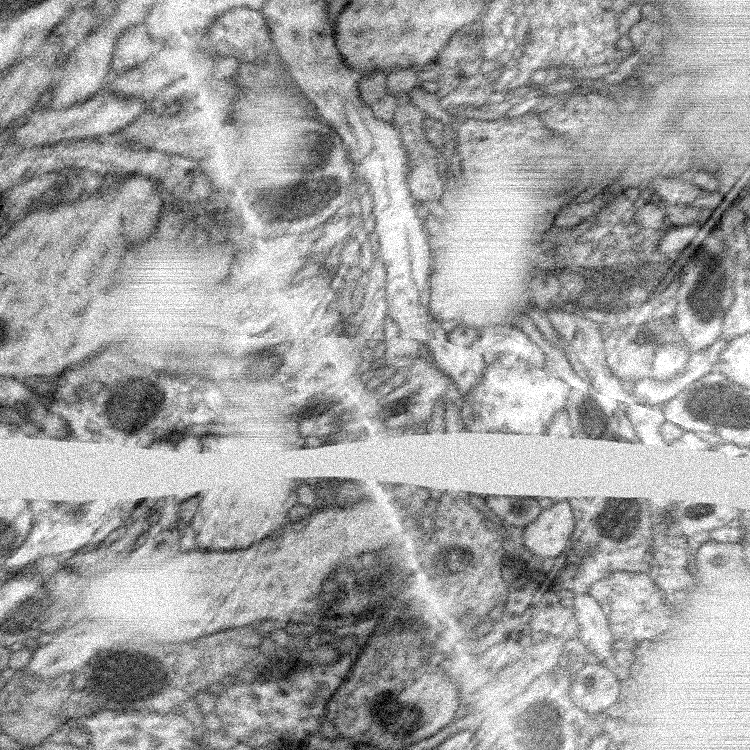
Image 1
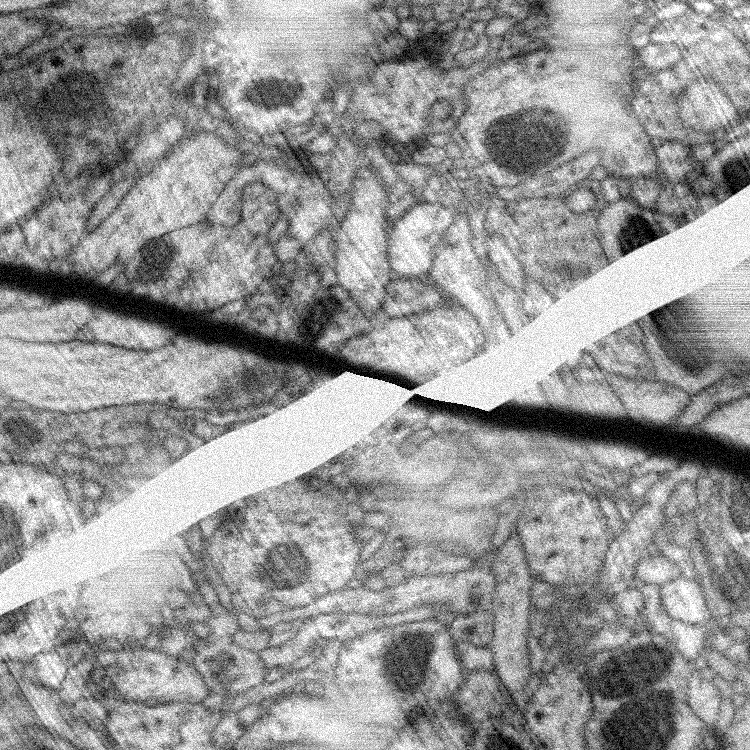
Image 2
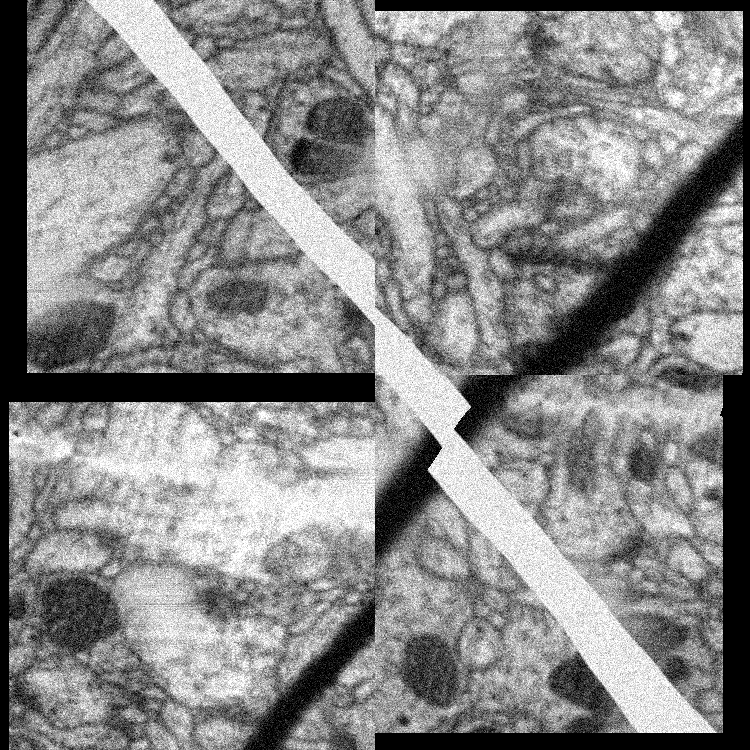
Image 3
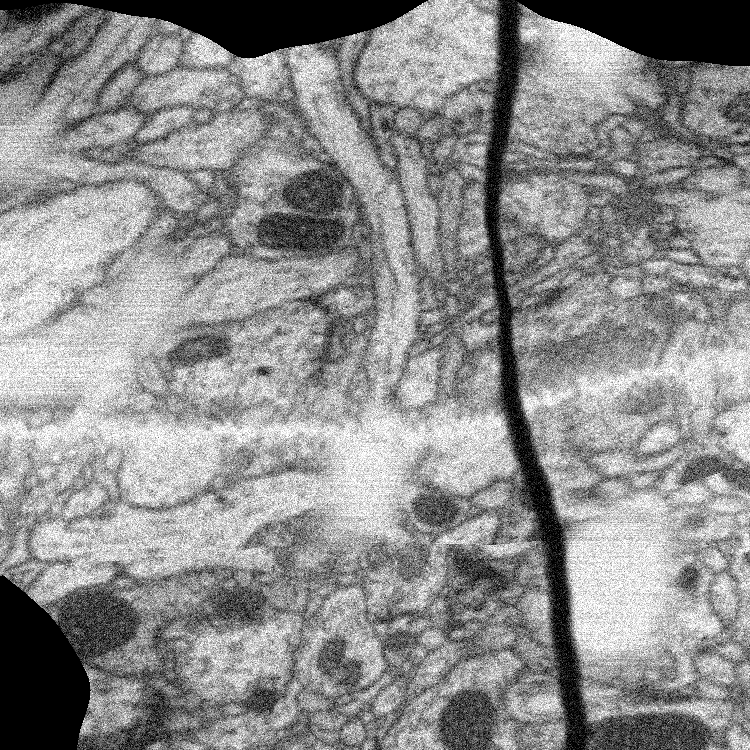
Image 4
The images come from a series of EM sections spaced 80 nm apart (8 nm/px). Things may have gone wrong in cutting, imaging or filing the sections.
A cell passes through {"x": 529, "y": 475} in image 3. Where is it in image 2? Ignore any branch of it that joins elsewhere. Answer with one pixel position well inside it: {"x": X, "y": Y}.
{"x": 567, "y": 537}

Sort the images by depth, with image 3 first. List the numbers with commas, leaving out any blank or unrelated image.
3, 4, 1, 2

